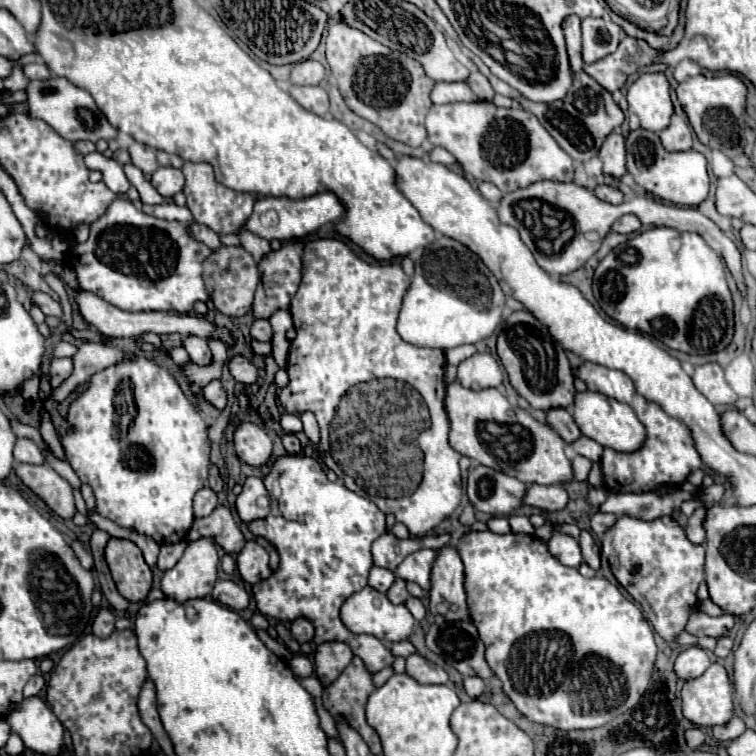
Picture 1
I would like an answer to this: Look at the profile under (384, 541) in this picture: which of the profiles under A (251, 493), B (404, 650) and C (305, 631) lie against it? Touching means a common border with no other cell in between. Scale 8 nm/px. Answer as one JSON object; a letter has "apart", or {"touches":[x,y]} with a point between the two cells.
{"A":"apart","B":"apart","C":"apart"}

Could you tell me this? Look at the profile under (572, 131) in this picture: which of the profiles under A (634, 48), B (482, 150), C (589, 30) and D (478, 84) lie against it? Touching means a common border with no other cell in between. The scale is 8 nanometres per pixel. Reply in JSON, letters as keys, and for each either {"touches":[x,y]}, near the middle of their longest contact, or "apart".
{"A":{"touches":[594,79]},"B":{"touches":[545,129]},"C":{"touches":[580,42]},"D":{"touches":[488,80]}}

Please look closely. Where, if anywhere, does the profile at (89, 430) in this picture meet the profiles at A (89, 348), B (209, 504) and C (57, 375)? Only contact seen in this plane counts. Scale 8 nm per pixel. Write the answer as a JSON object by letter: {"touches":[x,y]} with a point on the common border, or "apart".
{"A":{"touches":[103,368]},"B":{"touches":[192,500]},"C":"apart"}

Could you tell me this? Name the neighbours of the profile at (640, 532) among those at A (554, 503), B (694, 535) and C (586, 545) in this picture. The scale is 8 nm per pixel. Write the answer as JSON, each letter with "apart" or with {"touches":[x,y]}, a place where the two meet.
{"A":"apart","B":{"touches":[689,539]},"C":{"touches":[600,550]}}

